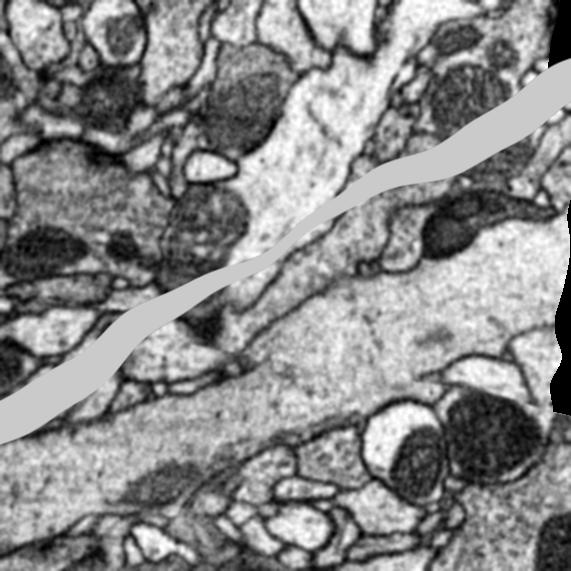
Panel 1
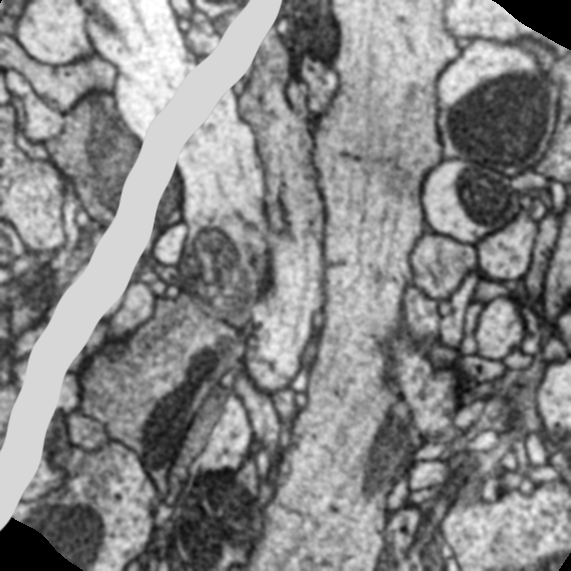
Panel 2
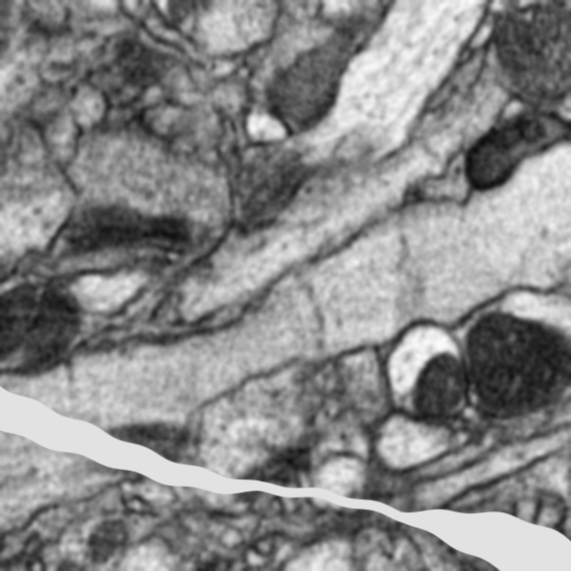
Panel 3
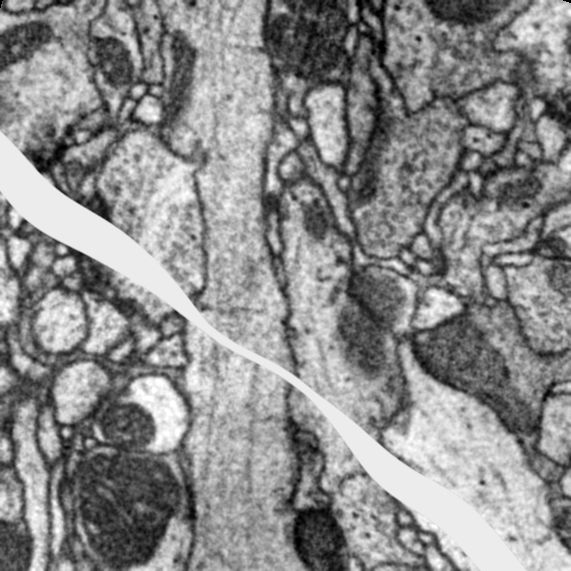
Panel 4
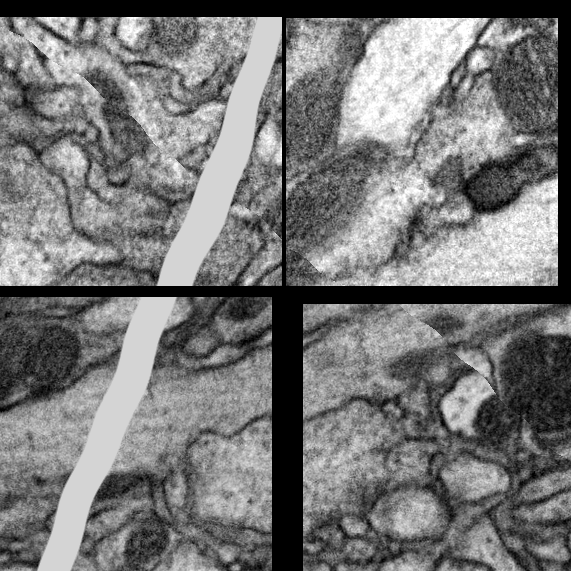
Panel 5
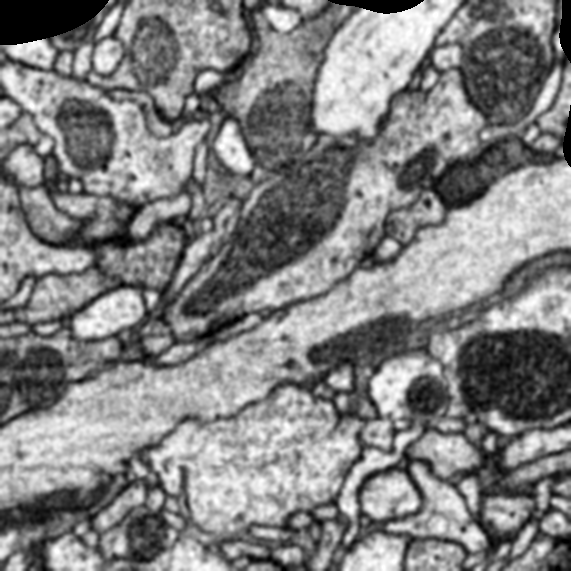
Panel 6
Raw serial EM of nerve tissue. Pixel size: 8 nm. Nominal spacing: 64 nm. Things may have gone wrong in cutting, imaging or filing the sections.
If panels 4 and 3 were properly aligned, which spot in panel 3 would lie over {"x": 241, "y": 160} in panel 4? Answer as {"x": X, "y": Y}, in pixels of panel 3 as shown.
{"x": 175, "y": 360}

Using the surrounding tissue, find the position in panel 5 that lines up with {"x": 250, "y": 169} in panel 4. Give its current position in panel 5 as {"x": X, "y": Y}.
{"x": 207, "y": 386}

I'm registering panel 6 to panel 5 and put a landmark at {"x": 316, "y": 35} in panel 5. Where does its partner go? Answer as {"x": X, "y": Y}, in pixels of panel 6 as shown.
{"x": 277, "y": 43}

